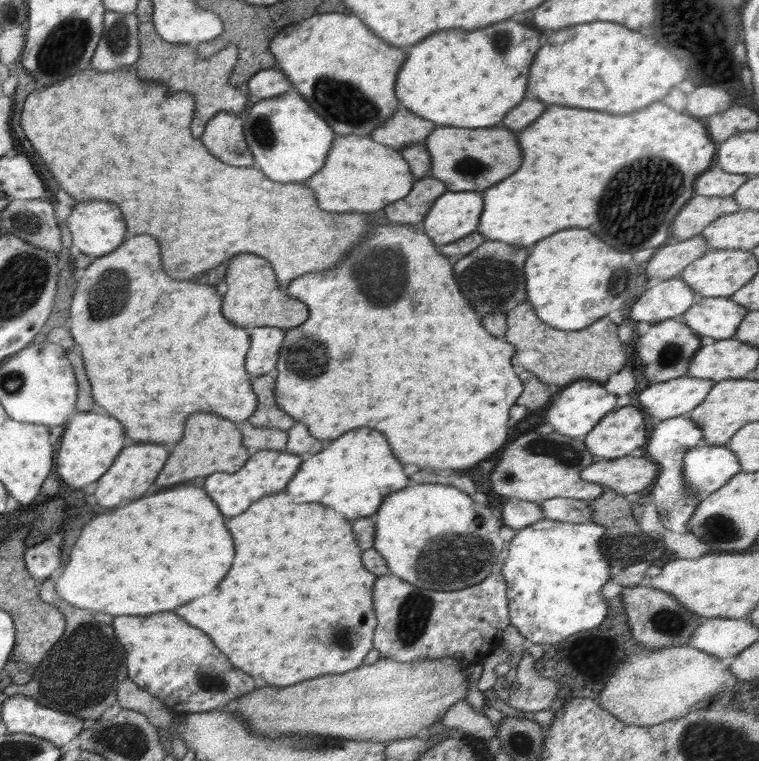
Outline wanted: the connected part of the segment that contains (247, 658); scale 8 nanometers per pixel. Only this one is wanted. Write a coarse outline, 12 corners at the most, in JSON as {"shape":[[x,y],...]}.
{"shape":[[282,492],[174,612],[256,684],[361,667],[377,618],[350,522]]}

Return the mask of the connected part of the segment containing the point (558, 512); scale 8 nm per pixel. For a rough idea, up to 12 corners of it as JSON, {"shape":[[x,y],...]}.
{"shape":[[556,497],[540,504],[544,519],[583,524],[588,501]]}

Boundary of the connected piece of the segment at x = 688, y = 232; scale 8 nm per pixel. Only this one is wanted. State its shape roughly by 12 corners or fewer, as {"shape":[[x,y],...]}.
{"shape":[[694,195],[678,212],[669,243],[700,235],[738,212],[733,196]]}

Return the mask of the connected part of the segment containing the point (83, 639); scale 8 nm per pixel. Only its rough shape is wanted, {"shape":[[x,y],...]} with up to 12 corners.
{"shape":[[90,609],[33,678],[3,695],[90,721],[128,678],[112,626]]}

